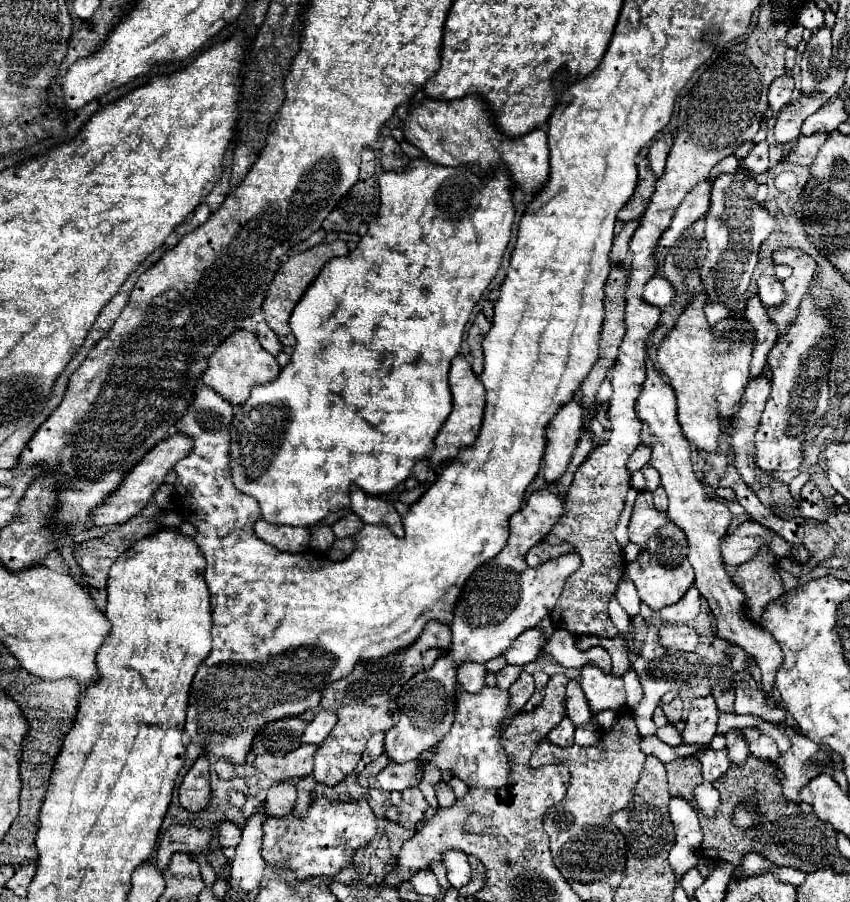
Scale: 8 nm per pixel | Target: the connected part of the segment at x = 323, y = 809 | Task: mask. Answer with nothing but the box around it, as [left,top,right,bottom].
[261,798,377,880]

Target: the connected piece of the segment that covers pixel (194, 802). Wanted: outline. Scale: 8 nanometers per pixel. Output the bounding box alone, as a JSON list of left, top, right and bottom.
[179,756,211,812]

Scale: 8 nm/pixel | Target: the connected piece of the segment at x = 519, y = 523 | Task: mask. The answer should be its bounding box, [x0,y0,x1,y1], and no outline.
[385,486,581,760]

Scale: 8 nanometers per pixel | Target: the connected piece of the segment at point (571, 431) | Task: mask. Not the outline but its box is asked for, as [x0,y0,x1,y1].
[543,400,585,484]

